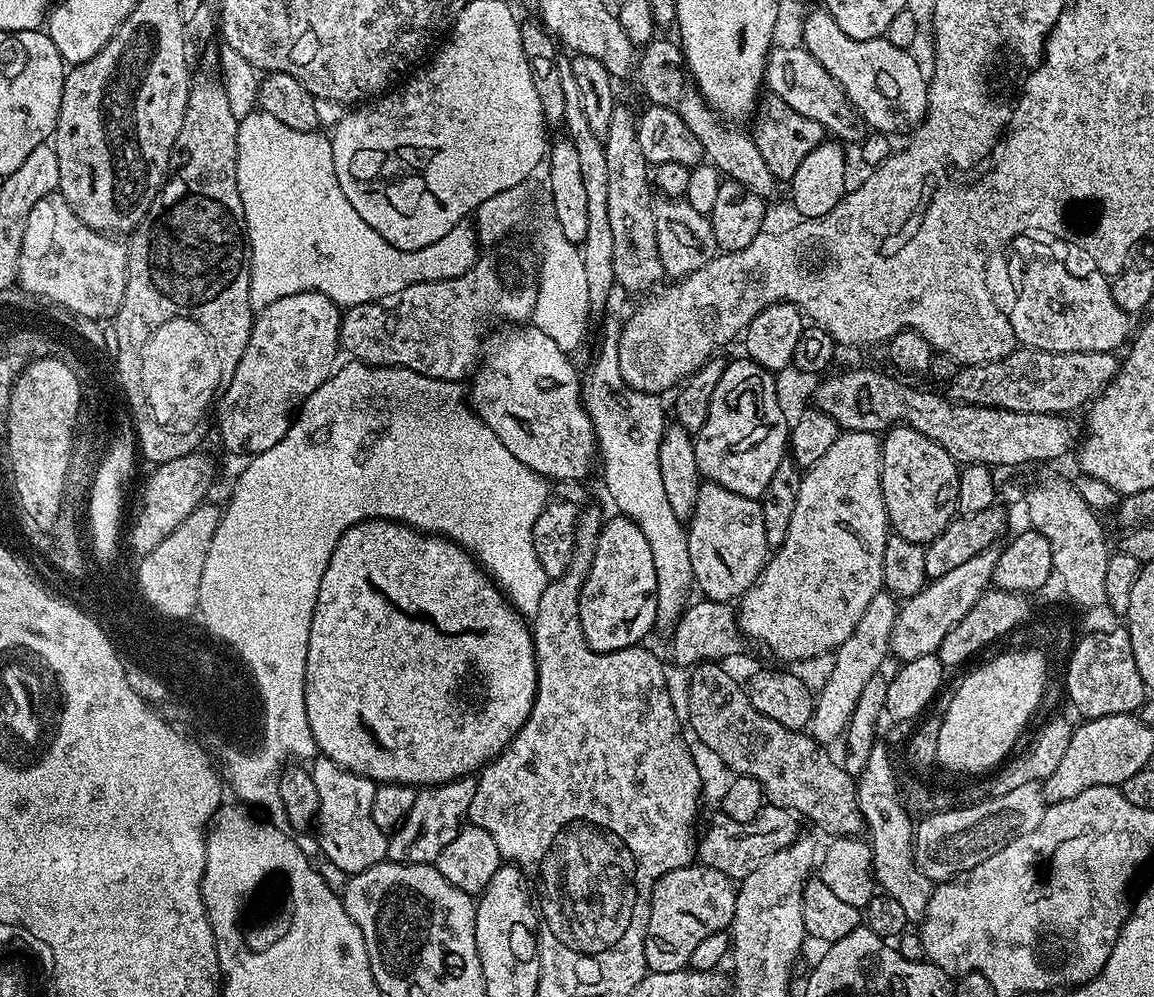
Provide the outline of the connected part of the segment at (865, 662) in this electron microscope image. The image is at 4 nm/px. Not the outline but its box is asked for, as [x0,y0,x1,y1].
[810,591,897,745]

